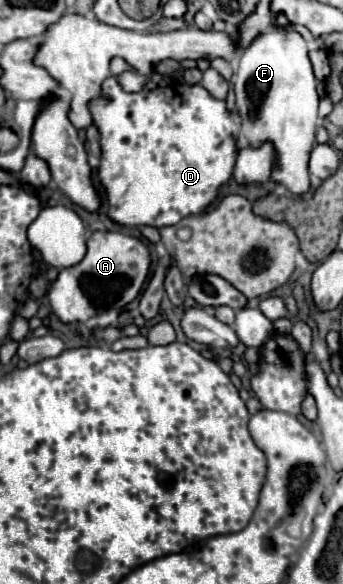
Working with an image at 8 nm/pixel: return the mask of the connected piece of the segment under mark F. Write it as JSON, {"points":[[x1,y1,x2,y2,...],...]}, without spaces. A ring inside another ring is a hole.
{"points":[[266,30,246,46,232,78,236,110,240,114,240,134,250,146,258,146,264,140,274,144,278,152,278,168,274,168,272,180,292,194,304,194,310,188,306,156,314,146,318,128,316,76,308,52,308,44,300,32]]}

